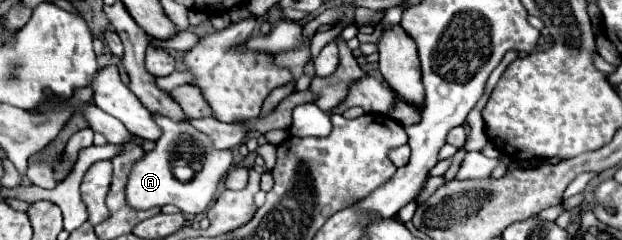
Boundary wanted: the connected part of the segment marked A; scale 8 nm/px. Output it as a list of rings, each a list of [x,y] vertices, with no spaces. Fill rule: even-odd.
[[[152,114],[152,116],[154,122],[160,126],[162,136],[156,140],[154,150],[146,152],[130,168],[126,190],[124,190],[128,206],[132,206],[134,210],[148,210],[154,206],[174,204],[184,214],[202,214],[214,200],[220,180],[228,174],[232,166],[232,152],[212,150],[212,140],[206,134],[198,132],[188,118],[184,118],[184,122],[172,122],[172,118],[164,118],[160,114]],[[176,160],[188,160],[188,164],[196,170],[190,182],[180,182],[172,174],[172,166]]]

